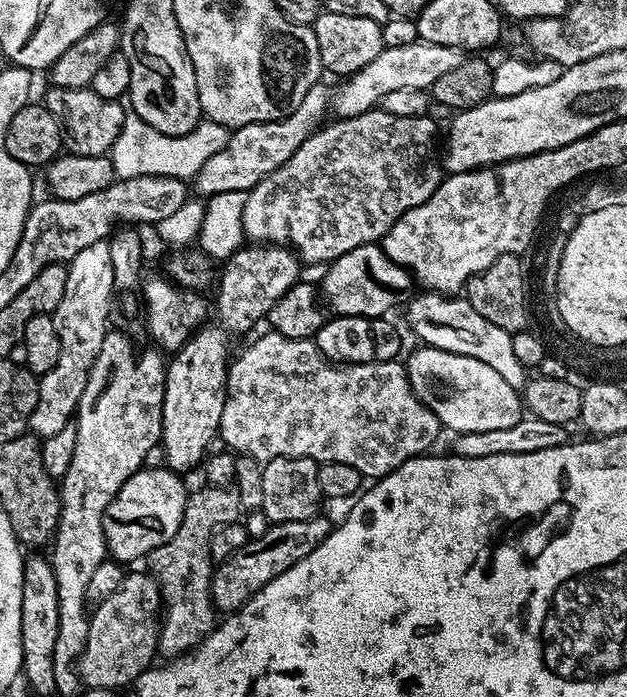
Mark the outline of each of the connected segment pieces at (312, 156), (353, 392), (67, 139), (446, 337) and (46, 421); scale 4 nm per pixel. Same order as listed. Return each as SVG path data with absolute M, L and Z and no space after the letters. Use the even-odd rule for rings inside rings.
M377 106L370 112L363 112L357 116L345 116L335 121L337 124L325 123L323 127L312 133L298 150L278 170L274 170L258 186L254 186L252 191L247 193L245 198L245 209L242 212L242 226L244 227L245 237L249 241L257 244L278 244L287 246L300 257L301 261L316 264L319 260L331 262L342 254L354 250L363 244L374 244L383 241L384 235L406 214L406 210L414 210L414 206L422 206L430 194L434 194L436 187L440 185L442 179L442 160L438 155L438 144L436 148L436 126L437 121L431 115L411 116L410 118L398 118L398 114L390 114L383 108Z
M268 330L265 336L260 336L240 357L233 359L228 366L228 389L226 390L226 402L222 406L222 422L218 433L219 439L224 439L223 447L231 450L236 456L248 456L251 460L267 462L274 458L310 458L317 464L326 462L346 462L346 466L354 466L354 470L360 472L361 477L379 478L401 468L407 460L414 456L423 456L428 448L442 433L442 426L438 418L421 400L416 397L414 390L408 381L407 367L399 359L386 362L374 362L373 364L333 364L318 350L315 339L299 340L298 338L286 338L282 334Z
M49 87L49 92L42 97L44 107L54 114L59 122L61 143L67 153L78 154L84 157L98 157L109 153L123 126L125 105L120 100L107 100L92 92L91 87L87 88L57 88Z
M421 291L419 295L413 295L407 304L409 303L408 324L412 327L413 334L420 339L421 345L478 358L478 362L486 362L486 366L495 370L509 386L517 390L523 389L526 369L522 362L518 362L518 358L514 358L511 332L502 330L502 326L494 326L494 322L486 322L486 318L482 318L482 314L478 314L478 310L474 310L466 298L453 298L448 294L426 291Z
M108 240L94 242L94 246L78 250L75 258L67 261L66 290L62 290L62 302L58 302L54 313L62 350L58 353L58 362L54 365L54 370L39 377L38 406L34 406L34 414L30 414L28 423L29 429L37 437L53 436L58 434L58 430L73 423L76 408L82 398L82 390L86 390L86 378L110 330L108 307L112 302L114 304L116 288L108 243Z

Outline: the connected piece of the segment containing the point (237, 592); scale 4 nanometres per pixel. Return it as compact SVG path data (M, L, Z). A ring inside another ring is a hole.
M317 514L314 518L302 522L282 522L269 524L266 534L254 536L249 539L242 550L238 550L226 562L215 565L212 573L212 606L220 614L236 614L247 605L248 601L255 598L264 587L278 574L289 572L310 550L319 548L327 541L333 531L334 524Z

